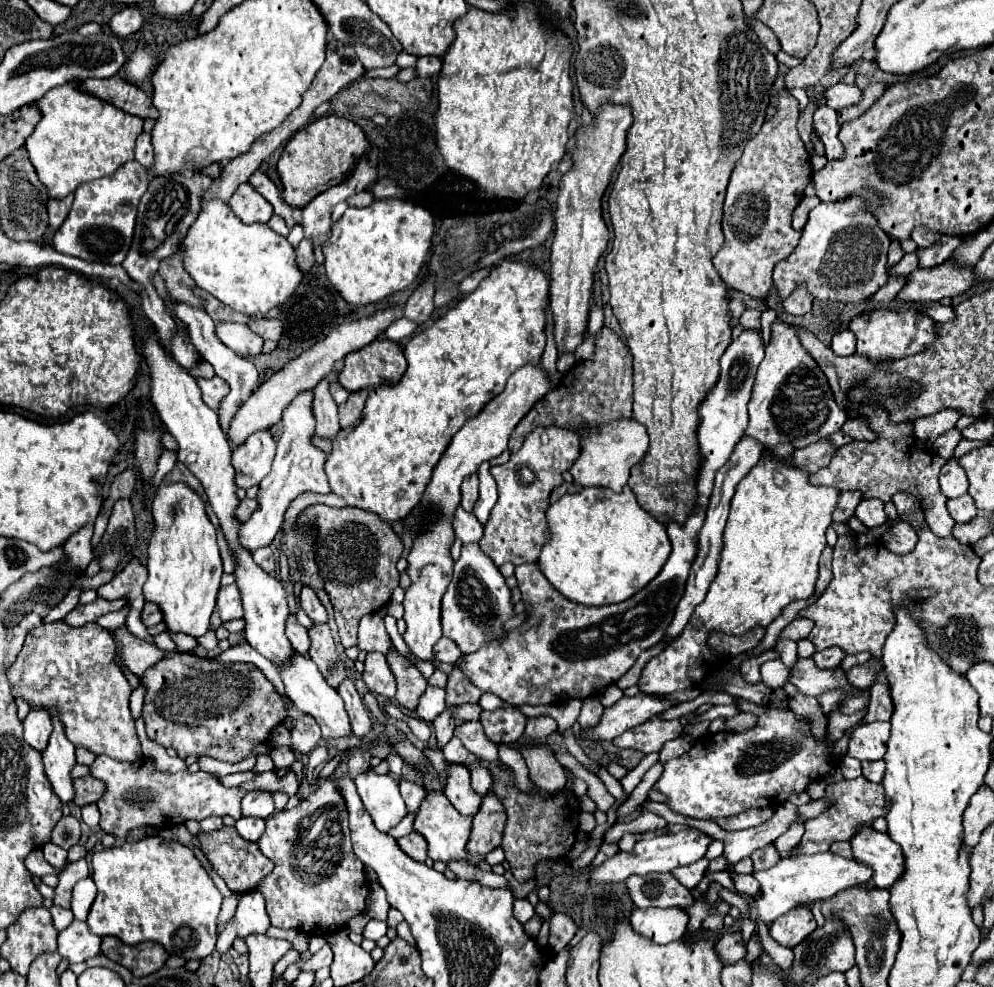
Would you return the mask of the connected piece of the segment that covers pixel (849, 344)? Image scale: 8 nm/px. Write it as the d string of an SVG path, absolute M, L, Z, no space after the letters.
M851 330L837 332L831 340L831 348L839 356L851 356L855 352L855 334Z

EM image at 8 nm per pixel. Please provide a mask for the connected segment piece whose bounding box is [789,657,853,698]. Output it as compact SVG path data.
M812 657L797 661L790 671L789 682L797 686L799 692L815 698L828 689L845 688L847 692L853 690L841 668L820 669Z

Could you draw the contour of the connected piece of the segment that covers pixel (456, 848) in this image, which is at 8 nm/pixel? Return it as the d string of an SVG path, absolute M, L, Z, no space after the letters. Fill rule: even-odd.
M427 790L427 796L423 800L423 804L419 806L415 820L413 820L413 828L415 832L419 832L425 840L427 840L427 856L431 860L465 860L467 856L467 836L471 834L471 820L467 820L465 816L459 816L459 812L455 812L455 808L451 808L451 802L447 800L447 796L439 790Z

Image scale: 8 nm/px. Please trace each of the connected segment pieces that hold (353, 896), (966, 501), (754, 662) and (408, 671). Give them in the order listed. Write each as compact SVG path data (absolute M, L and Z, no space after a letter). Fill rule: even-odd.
M325 780L317 792L301 800L293 810L281 810L271 816L267 820L267 830L259 840L259 848L275 864L273 872L255 888L265 898L271 926L295 928L313 936L327 936L329 932L341 930L353 916L365 912L365 902L369 896L365 866L357 860L351 848L347 810L339 792L331 788L331 780Z
M969 494L947 500L947 512L955 522L967 522L967 520L973 520L977 516L977 508L975 508Z
M765 650L761 652L759 656L751 656L751 658L745 658L741 664L739 664L739 674L743 676L743 680L751 682L751 684L757 684L761 682L761 664L767 662L767 660L773 660L773 658L779 658L779 654L775 650Z
M391 652L391 656L387 656L387 662L397 680L395 700L403 708L413 712L419 704L419 698L423 696L423 692L427 688L427 680L421 676L421 672L417 668L407 668L407 664L403 664L403 656L397 652Z

